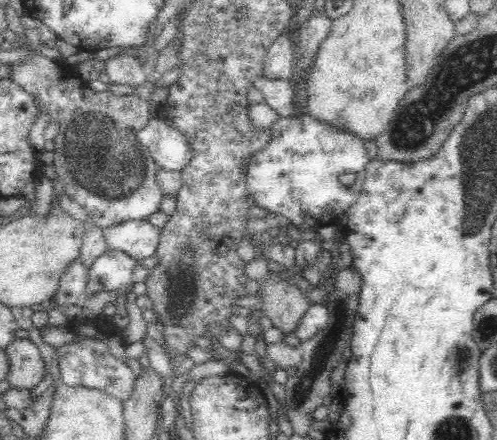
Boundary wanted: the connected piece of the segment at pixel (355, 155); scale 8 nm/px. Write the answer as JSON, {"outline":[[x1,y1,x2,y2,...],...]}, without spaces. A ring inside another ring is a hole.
{"outline":[[307,113,299,116,298,118,297,116,294,118,291,118,291,116,279,118,272,124,270,130,271,139,267,141,267,144,264,145,263,149,255,152,251,156,248,170,246,172,247,187,249,190,251,190,251,197,255,198,255,202,257,202,257,204,259,204,259,206,262,208,267,209,269,212,281,213,281,215,284,215,287,217,287,219,290,219,292,223,298,227,310,227,310,229,317,229,324,225,334,225,337,223,338,217,341,214,345,214,349,209,349,206,356,202,357,196,362,190,364,179,366,178,366,165,370,159,367,155,367,150,362,139,359,139,359,137,356,137,355,135,351,135,351,133,344,133,344,131,335,131,330,129,330,127,327,125,319,123,319,121,315,121,315,118,311,117,311,115],[341,173,354,173,356,175,356,179,353,181,353,184,344,185,339,180,339,175,341,175]]}

